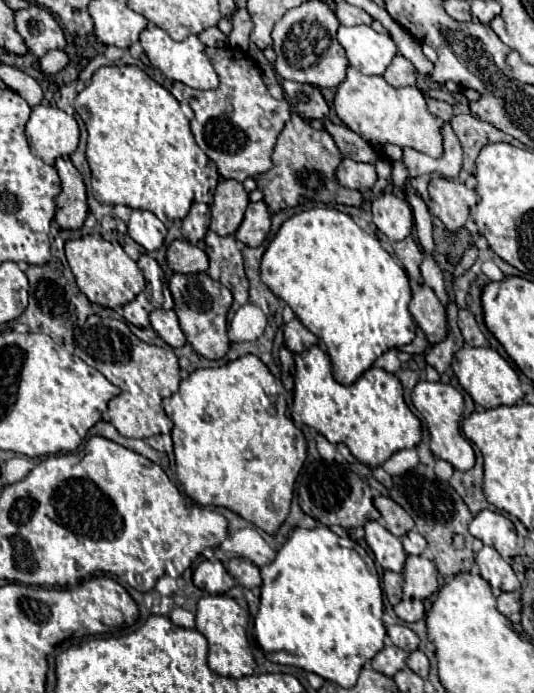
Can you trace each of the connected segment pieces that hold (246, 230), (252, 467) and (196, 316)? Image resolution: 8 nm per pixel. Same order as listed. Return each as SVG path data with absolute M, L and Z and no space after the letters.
M263 200L251 202L245 210L245 218L235 238L247 246L259 246L265 240L269 228L271 228L271 214L269 214L267 204Z
M245 354L225 366L217 366L217 368L199 368L195 372L189 374L187 380L181 380L179 392L165 398L163 400L163 410L165 414L173 420L173 448L175 448L175 464L177 464L177 480L183 486L183 492L193 498L195 502L203 504L203 506L223 506L233 510L235 514L239 514L241 518L245 518L247 522L259 526L261 530L265 530L267 534L275 534L277 528L283 524L283 520L289 514L289 506L291 506L291 498L293 498L293 486L295 486L295 478L305 462L307 456L307 444L305 444L305 436L303 432L293 424L293 420L287 414L287 404L285 404L285 388L281 384L281 380L271 374L271 370L253 354Z
M205 272L199 274L173 274L169 280L169 290L173 294L173 310L179 318L181 330L187 336L187 342L195 348L197 354L219 360L229 350L229 338L227 338L227 310L233 302L231 292L221 284L211 280Z

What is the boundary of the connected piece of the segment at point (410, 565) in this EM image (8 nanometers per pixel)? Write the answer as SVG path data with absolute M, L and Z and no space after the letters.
M407 556L403 570L403 598L425 600L429 594L437 592L437 568L431 560L423 556Z

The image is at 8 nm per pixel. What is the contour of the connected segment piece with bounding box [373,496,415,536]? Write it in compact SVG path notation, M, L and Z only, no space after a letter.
M377 496L377 498L373 498L373 504L381 512L381 518L383 518L383 522L391 534L403 536L415 526L413 518L401 506L397 506L397 502L393 502L391 498Z

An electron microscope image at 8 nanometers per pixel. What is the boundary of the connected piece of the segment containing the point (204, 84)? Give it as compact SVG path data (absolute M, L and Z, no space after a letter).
M147 24L147 28L141 32L141 46L143 46L149 62L155 68L159 68L167 78L179 80L179 82L183 82L191 88L199 88L199 90L213 90L219 86L219 78L209 62L209 56L205 54L205 44L195 34L189 34L185 40L175 42L159 26Z

